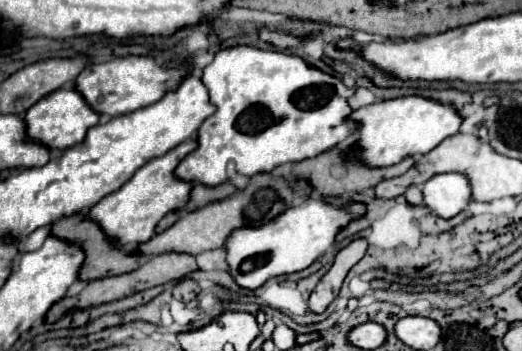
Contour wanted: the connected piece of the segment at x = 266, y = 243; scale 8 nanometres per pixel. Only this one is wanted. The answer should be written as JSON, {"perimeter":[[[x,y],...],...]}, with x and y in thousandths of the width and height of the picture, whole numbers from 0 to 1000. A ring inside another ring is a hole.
{"perimeter":[[[596,556],[573,578],[544,573],[540,584],[546,601],[527,630],[489,652],[450,652],[435,681],[435,749],[443,783],[469,823],[492,823],[519,789],[588,766],[642,692],[646,670],[672,630],[703,613],[703,584],[692,573],[669,573],[657,590],[642,590],[611,567],[611,556]]]}

